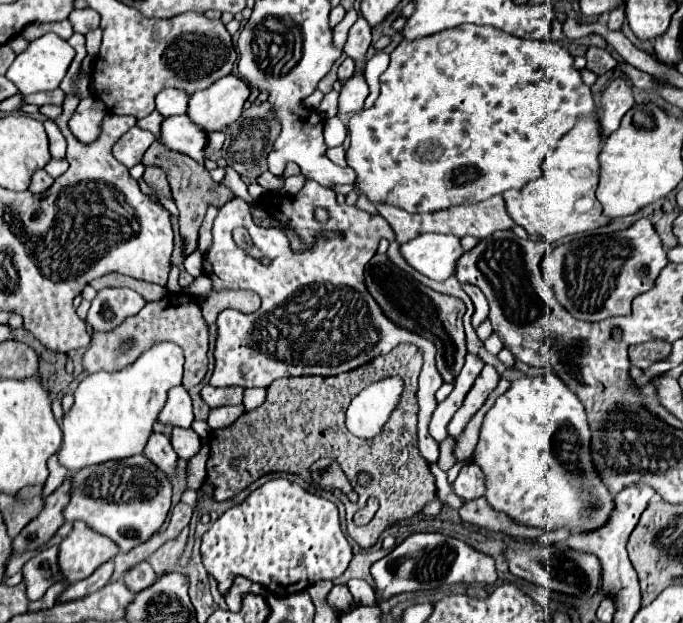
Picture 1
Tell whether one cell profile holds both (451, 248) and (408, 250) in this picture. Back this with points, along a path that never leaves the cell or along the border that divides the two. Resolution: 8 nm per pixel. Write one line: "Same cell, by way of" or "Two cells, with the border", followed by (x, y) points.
Same cell, by way of (430, 253)

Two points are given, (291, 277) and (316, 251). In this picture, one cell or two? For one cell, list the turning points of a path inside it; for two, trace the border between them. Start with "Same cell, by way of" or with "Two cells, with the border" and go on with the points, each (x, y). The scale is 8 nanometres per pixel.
Same cell, by way of (295, 263)

